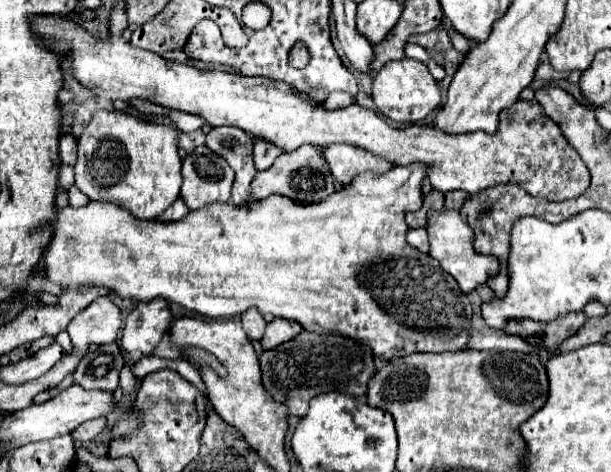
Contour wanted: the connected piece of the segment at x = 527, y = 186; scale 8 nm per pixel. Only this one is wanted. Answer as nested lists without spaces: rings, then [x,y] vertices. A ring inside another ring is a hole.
[[[42,16],[40,20],[32,20],[32,32],[50,48],[56,48],[56,52],[64,54],[64,58],[72,64],[72,72],[76,80],[80,80],[86,88],[90,88],[98,98],[106,100],[130,100],[130,98],[148,98],[160,106],[184,110],[190,114],[202,116],[210,126],[238,126],[244,132],[254,134],[256,138],[264,138],[276,146],[280,146],[284,152],[292,152],[300,148],[302,144],[312,144],[318,148],[324,148],[334,142],[344,142],[358,146],[374,156],[380,156],[388,160],[390,164],[412,164],[420,162],[428,166],[428,178],[432,182],[432,188],[440,192],[448,190],[464,190],[468,194],[482,192],[484,188],[492,184],[518,184],[528,194],[536,198],[546,200],[568,200],[580,196],[588,184],[590,184],[590,172],[584,166],[578,152],[568,144],[564,134],[560,132],[558,124],[544,118],[540,112],[540,104],[536,100],[516,100],[508,110],[500,114],[500,126],[494,134],[486,132],[466,132],[466,134],[448,134],[440,128],[432,128],[430,124],[414,124],[404,130],[390,126],[384,118],[378,116],[376,110],[364,108],[358,104],[350,104],[346,108],[326,110],[322,102],[316,102],[310,96],[300,94],[292,86],[288,86],[282,80],[272,80],[264,76],[240,76],[230,74],[224,70],[200,70],[188,64],[180,64],[174,60],[166,60],[162,56],[156,56],[154,52],[132,48],[122,36],[110,36],[110,38],[96,38],[82,30],[74,20],[60,20],[56,16]]]

